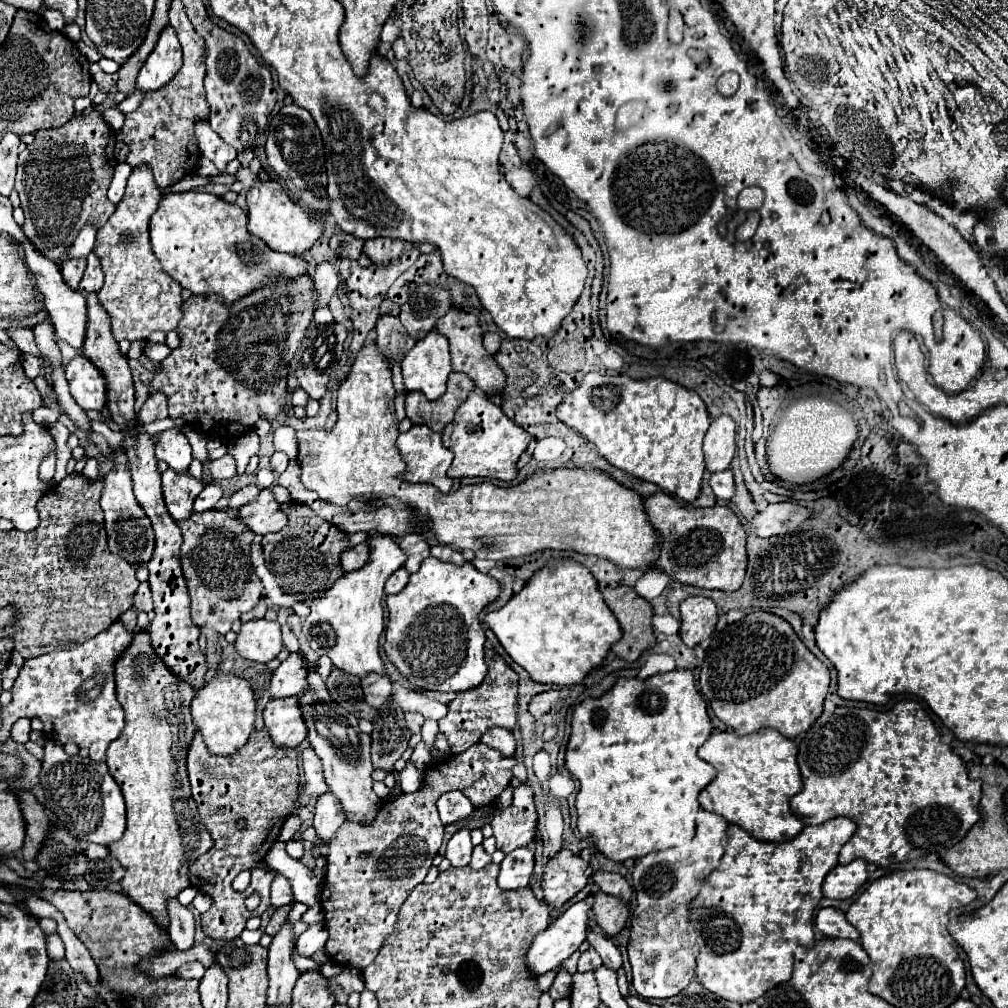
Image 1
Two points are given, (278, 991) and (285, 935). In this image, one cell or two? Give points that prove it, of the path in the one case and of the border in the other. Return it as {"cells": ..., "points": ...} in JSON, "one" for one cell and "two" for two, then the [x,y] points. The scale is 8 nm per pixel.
{"cells":"one","points":[[283,989]]}

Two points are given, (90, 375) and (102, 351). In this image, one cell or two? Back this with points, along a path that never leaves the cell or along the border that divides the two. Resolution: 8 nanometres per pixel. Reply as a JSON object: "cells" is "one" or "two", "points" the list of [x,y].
{"cells":"two","points":[[81,353],[85,355],[87,359],[90,359],[103,372],[105,379],[107,379],[108,408]]}

